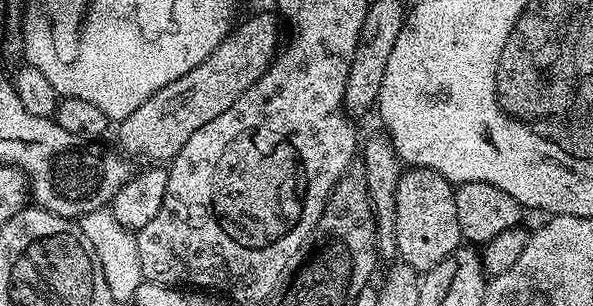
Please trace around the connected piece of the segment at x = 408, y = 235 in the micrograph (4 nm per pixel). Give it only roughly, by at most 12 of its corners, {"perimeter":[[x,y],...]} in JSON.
{"perimeter":[[408,167],[396,192],[399,260],[429,273],[461,248],[452,182]]}

